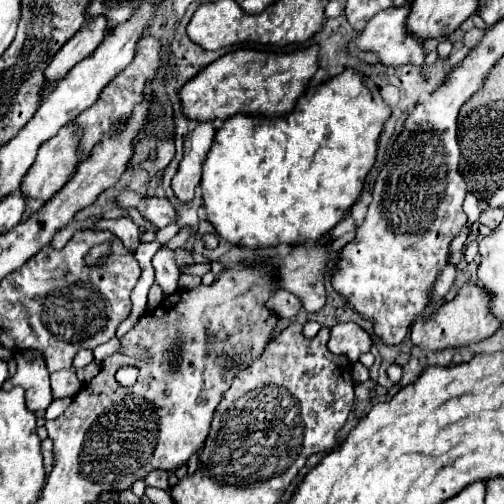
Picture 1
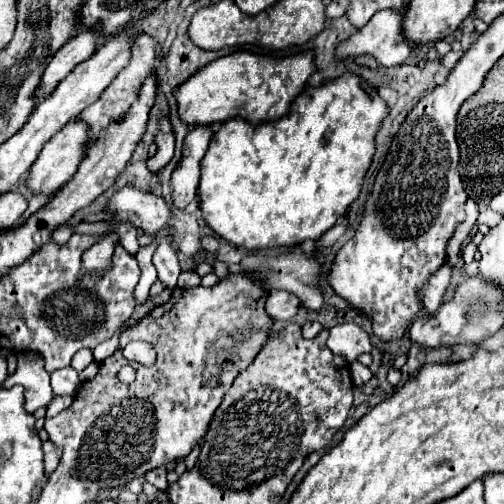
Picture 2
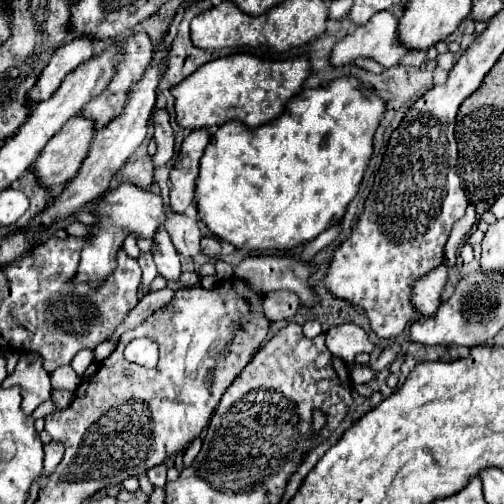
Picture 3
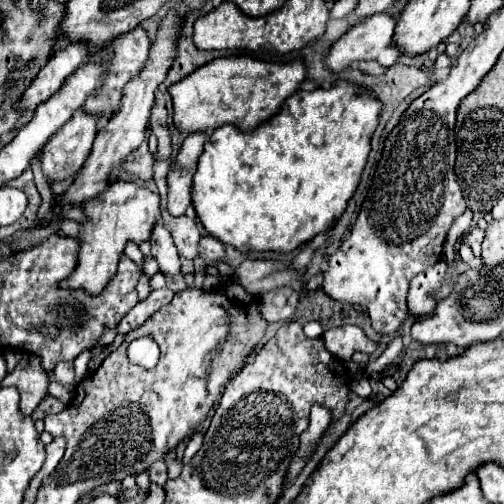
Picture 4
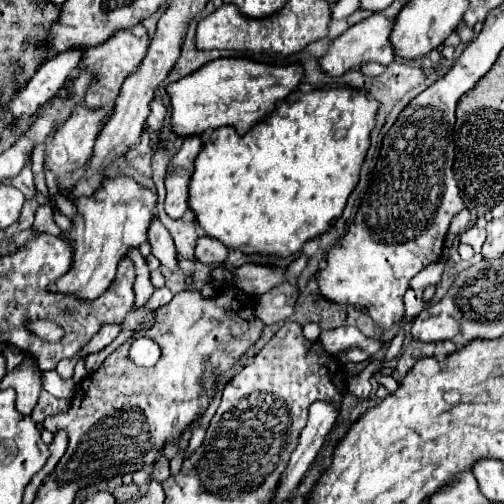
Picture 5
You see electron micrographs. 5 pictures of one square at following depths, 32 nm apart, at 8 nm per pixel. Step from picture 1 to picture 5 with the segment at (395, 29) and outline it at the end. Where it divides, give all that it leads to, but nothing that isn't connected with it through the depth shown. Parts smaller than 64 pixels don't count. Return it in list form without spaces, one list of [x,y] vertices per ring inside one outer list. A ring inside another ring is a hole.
[[[372,14],[368,16],[366,20],[350,26],[342,36],[334,38],[330,44],[328,44],[328,50],[324,56],[318,58],[318,64],[320,64],[320,70],[338,78],[342,76],[344,72],[352,70],[352,68],[360,68],[362,64],[366,62],[378,62],[378,64],[384,64],[388,66],[390,62],[394,62],[394,52],[392,52],[392,46],[390,46],[390,32],[392,32],[392,22],[382,16],[382,14]]]

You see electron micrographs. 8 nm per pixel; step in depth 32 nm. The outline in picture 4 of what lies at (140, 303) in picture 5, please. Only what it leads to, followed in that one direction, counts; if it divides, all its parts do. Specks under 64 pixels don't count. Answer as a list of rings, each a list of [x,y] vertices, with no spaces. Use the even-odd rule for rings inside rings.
[[[138,258],[138,260],[136,260],[136,264],[138,264],[138,268],[140,268],[140,280],[138,280],[138,302],[142,302],[142,300],[146,300],[146,298],[150,296],[152,288],[150,288],[150,280],[148,280],[148,276],[144,274],[142,258]]]

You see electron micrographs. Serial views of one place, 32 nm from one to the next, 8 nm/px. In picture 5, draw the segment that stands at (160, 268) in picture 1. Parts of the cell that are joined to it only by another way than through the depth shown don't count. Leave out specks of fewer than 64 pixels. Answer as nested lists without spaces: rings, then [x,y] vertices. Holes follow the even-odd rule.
[[[158,216],[152,218],[152,224],[148,228],[148,242],[152,246],[152,254],[162,262],[164,268],[172,270],[178,266],[178,256],[174,250],[174,242],[172,236],[166,232],[164,224],[160,224]]]

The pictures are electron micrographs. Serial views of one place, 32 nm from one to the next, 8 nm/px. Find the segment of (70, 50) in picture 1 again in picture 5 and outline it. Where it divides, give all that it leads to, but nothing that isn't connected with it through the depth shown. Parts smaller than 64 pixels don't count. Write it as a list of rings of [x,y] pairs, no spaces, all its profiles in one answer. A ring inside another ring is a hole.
[[[74,48],[46,60],[42,68],[36,70],[36,76],[32,76],[32,80],[28,80],[24,88],[20,88],[18,96],[12,98],[12,104],[10,104],[12,114],[16,118],[34,116],[38,108],[44,106],[66,82],[70,72],[78,66],[80,58],[82,58],[82,50]]]

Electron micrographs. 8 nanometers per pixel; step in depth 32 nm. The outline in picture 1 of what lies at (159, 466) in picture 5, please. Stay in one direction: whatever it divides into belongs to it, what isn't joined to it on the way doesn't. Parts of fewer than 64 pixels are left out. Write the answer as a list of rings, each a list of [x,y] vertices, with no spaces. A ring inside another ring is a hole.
[[[152,470],[150,474],[146,474],[144,482],[150,486],[168,486],[168,472],[166,470]]]

